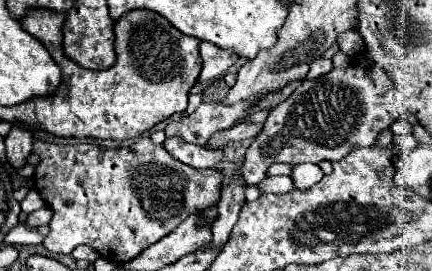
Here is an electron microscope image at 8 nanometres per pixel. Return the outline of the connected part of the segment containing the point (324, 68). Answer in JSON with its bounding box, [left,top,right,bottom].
[307,58,333,80]

